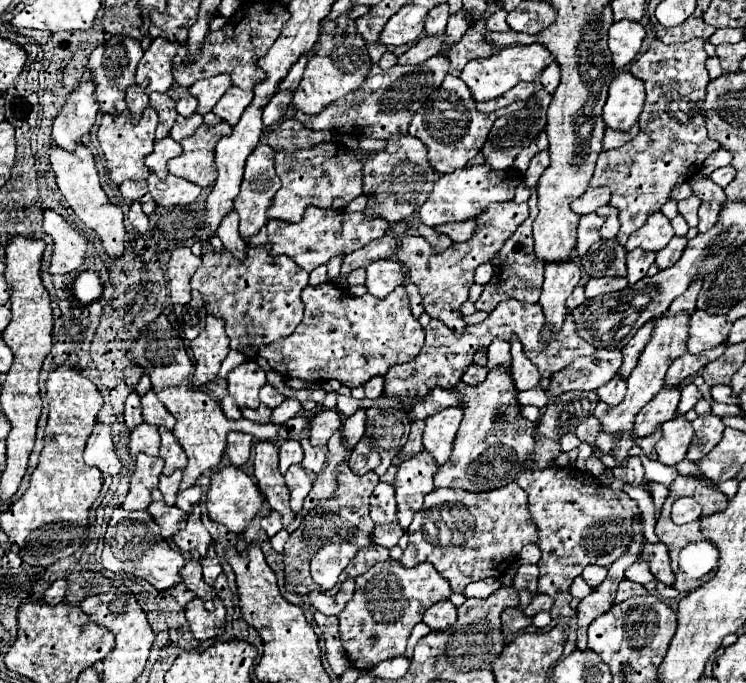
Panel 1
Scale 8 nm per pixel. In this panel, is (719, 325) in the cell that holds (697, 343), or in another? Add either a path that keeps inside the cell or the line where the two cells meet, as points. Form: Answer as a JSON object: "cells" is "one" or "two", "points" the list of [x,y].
{"cells":"one","points":[[709,336]]}

